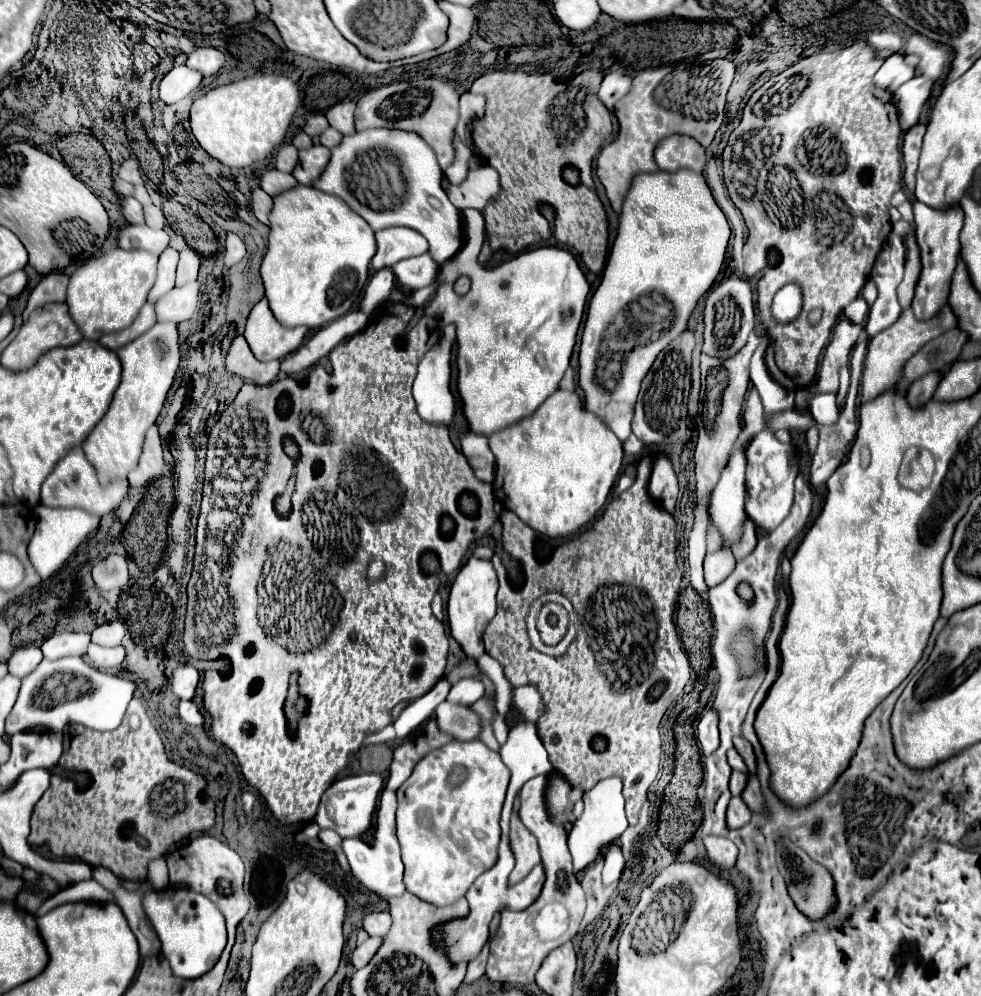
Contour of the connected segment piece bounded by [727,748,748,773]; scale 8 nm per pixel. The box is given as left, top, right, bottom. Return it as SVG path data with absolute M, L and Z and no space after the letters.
M732 748L727 753L727 760L732 769L748 773L747 766L745 765L742 757L738 754L735 748Z

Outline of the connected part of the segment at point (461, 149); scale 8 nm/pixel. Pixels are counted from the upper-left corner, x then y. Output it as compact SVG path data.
M456 140L456 160L454 164L444 172L446 178L450 180L450 184L460 184L466 178L468 172L468 158L470 158L470 150Z

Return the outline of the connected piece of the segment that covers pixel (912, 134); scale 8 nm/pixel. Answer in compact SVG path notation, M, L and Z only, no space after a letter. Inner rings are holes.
M922 123L912 126L902 142L902 160L904 160L904 184L910 192L914 192L914 184L916 184L916 168L918 168L918 156L920 156L920 148L922 148L923 137L926 128Z

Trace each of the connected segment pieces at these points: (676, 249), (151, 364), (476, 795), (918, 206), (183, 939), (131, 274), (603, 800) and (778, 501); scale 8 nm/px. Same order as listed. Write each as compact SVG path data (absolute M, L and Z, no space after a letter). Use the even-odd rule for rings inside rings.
M682 168L676 172L658 170L634 176L624 198L618 236L604 268L602 282L590 300L588 318L582 332L578 370L578 384L584 390L584 408L596 414L620 442L626 442L630 436L630 422L642 378L648 374L652 362L670 344L670 340L686 330L686 322L700 296L712 286L722 268L728 238L728 220L716 204L702 174Z
M158 322L134 342L122 346L116 354L122 362L120 388L114 394L110 410L96 424L82 446L86 458L96 466L102 484L108 484L112 478L124 478L130 470L136 468L140 460L144 434L156 422L180 366L182 354L178 342L178 324Z
M452 740L450 744L426 754L414 768L412 776L398 788L398 842L401 857L406 872L404 884L406 890L418 896L420 900L428 900L434 906L450 906L466 896L468 888L474 880L490 870L498 858L498 844L500 844L500 812L510 780L508 766L500 760L498 752L480 744L480 740ZM454 762L462 762L468 768L468 778L458 786L448 786L448 774Z
M914 202L914 222L916 222L916 240L922 250L922 274L916 286L916 296L912 300L912 310L918 320L926 321L940 310L942 304L948 302L950 280L960 254L958 236L964 226L964 212L960 204L936 210L922 202Z
M164 888L160 892L150 892L146 896L144 912L150 918L162 942L162 956L166 956L176 976L198 978L210 972L210 968L214 968L214 964L226 948L228 936L226 920L212 900L188 888Z
M114 248L102 256L82 264L68 284L66 304L78 328L88 340L100 340L104 334L128 328L148 300L148 292L156 280L158 256L146 250Z
M606 778L600 780L590 792L584 792L584 812L572 826L568 834L568 848L574 860L574 872L580 872L588 864L596 860L602 846L612 844L628 826L624 816L624 796L622 796L622 780L620 778Z
M764 430L750 442L746 456L748 456L746 514L748 514L748 518L752 518L752 522L758 528L772 532L788 516L788 510L792 506L794 480L798 474L796 452L792 446L778 442L770 430ZM764 460L766 460L766 478L764 478Z

